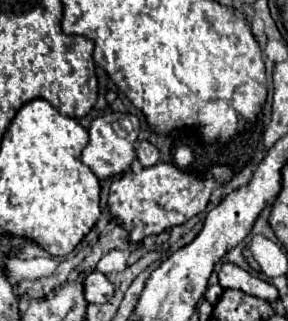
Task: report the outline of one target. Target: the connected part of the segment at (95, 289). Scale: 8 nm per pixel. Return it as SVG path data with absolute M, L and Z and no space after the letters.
M94 270L88 276L84 276L84 298L88 302L104 304L112 298L112 294L114 294L114 286L104 274Z

